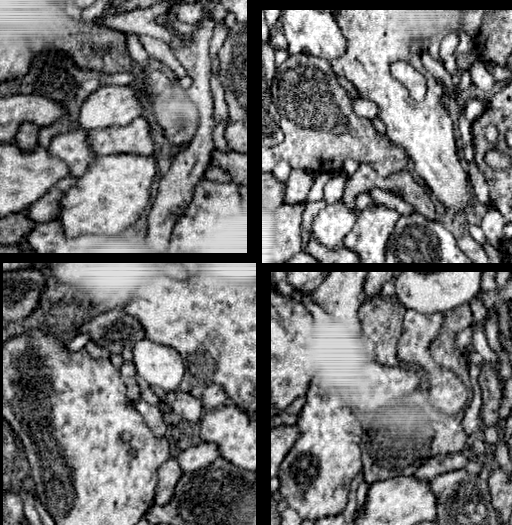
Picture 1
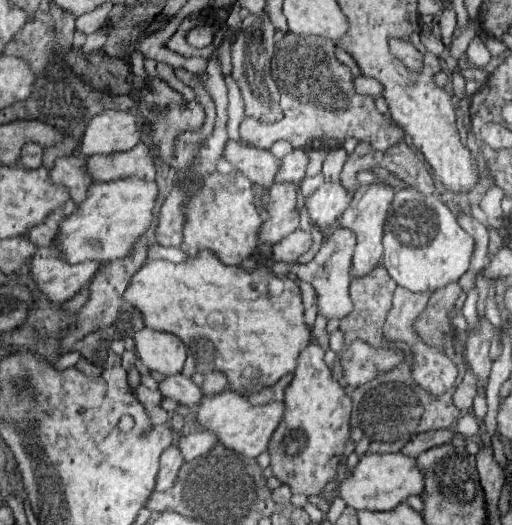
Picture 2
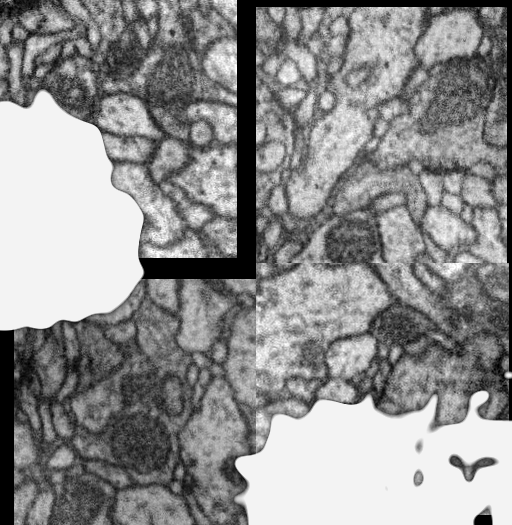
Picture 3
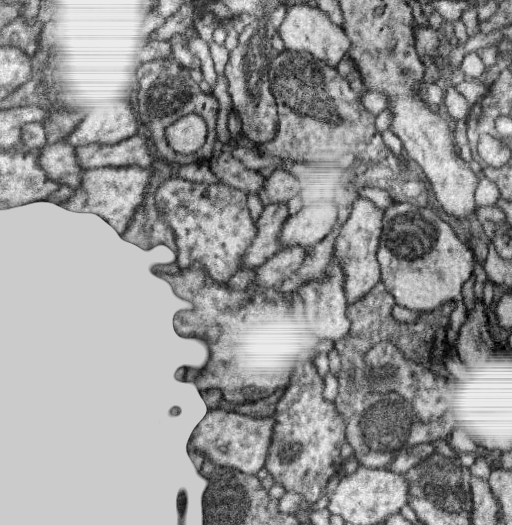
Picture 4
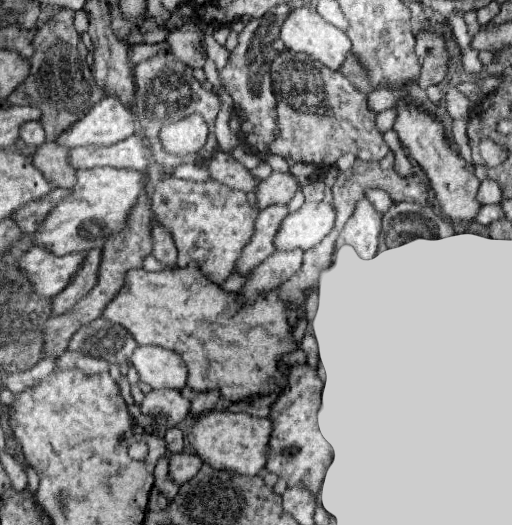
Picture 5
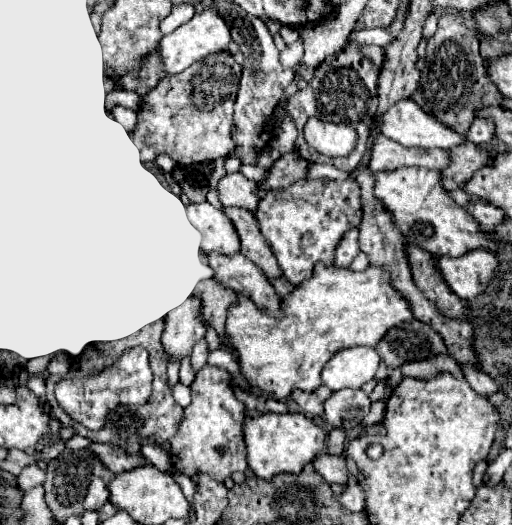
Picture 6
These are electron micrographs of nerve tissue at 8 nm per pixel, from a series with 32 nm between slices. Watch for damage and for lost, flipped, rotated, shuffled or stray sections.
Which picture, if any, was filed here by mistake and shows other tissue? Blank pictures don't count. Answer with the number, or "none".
none

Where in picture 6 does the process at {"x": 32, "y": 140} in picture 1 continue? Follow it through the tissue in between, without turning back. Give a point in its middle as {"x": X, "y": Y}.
{"x": 481, "y": 130}

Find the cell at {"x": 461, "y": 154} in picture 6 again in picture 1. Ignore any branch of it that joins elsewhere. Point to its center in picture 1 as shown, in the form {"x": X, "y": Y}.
{"x": 70, "y": 147}

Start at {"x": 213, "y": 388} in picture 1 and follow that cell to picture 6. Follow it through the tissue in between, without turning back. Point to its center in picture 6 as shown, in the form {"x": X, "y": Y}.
{"x": 311, "y": 406}

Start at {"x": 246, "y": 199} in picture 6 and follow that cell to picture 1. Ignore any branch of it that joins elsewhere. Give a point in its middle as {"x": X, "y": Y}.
{"x": 296, "y": 188}

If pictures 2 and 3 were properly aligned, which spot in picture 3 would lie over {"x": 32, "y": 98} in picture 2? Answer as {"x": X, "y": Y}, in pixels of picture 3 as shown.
{"x": 199, "y": 78}

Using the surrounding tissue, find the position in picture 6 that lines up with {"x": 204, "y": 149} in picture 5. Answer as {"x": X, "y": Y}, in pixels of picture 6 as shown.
{"x": 307, "y": 149}

